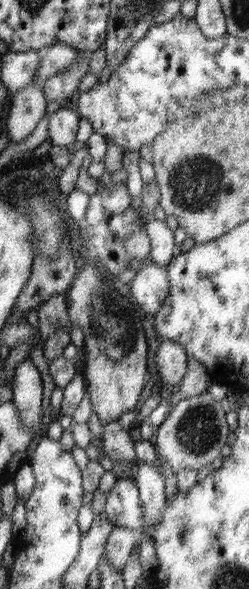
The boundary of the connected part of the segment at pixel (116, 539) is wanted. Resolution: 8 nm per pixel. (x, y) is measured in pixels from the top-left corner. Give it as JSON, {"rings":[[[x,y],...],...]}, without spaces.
{"rings":[[[113,527],[108,540],[106,541],[105,555],[108,561],[118,571],[122,571],[135,545],[140,543],[143,534],[133,529]]]}

